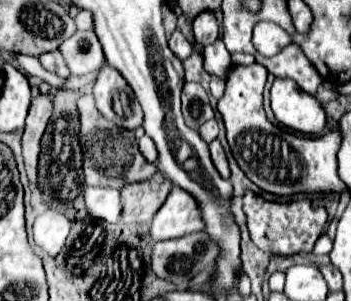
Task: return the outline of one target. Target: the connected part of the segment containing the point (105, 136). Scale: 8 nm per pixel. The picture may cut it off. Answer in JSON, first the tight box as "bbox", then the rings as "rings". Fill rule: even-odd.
{"bbox":[77,94,157,188],"rings":[[[91,94],[81,96],[77,102],[77,108],[81,110],[81,144],[83,144],[83,172],[87,186],[111,186],[111,188],[123,188],[131,182],[141,182],[145,178],[151,178],[153,172],[157,172],[157,166],[147,162],[143,154],[139,152],[139,146],[135,144],[135,134],[131,130],[125,130],[121,126],[115,126],[107,118],[101,116],[101,112],[95,106],[95,100]]]}

